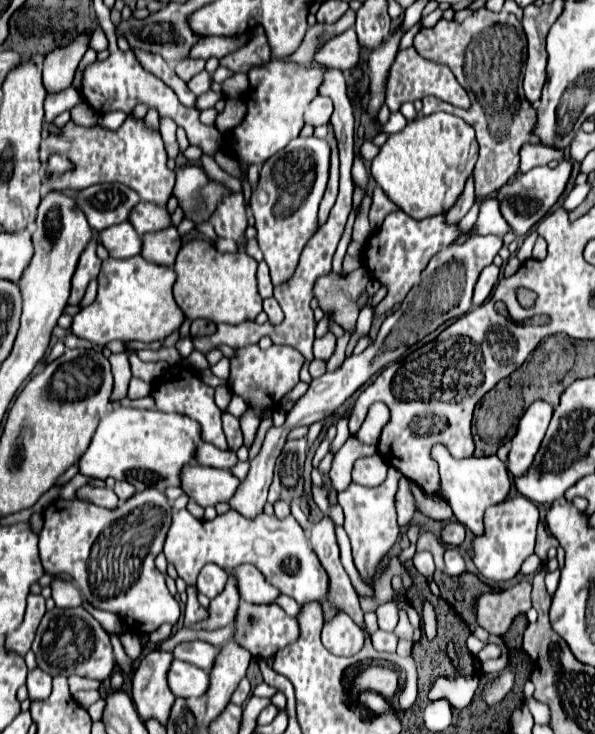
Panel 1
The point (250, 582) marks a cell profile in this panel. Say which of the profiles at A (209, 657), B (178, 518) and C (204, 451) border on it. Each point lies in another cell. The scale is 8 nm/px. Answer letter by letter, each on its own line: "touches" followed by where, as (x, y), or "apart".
A: apart
B: touches (259, 570)
C: apart

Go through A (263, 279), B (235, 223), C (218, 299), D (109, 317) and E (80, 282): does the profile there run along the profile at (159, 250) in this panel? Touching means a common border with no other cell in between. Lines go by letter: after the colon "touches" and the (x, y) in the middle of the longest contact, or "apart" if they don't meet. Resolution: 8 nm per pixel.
A: apart
B: apart
C: touches (176, 254)
D: touches (154, 262)
E: apart

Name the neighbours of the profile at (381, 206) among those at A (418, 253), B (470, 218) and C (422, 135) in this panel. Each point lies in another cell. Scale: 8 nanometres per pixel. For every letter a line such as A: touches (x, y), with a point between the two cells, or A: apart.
A: touches (384, 219)
B: apart
C: touches (387, 196)

